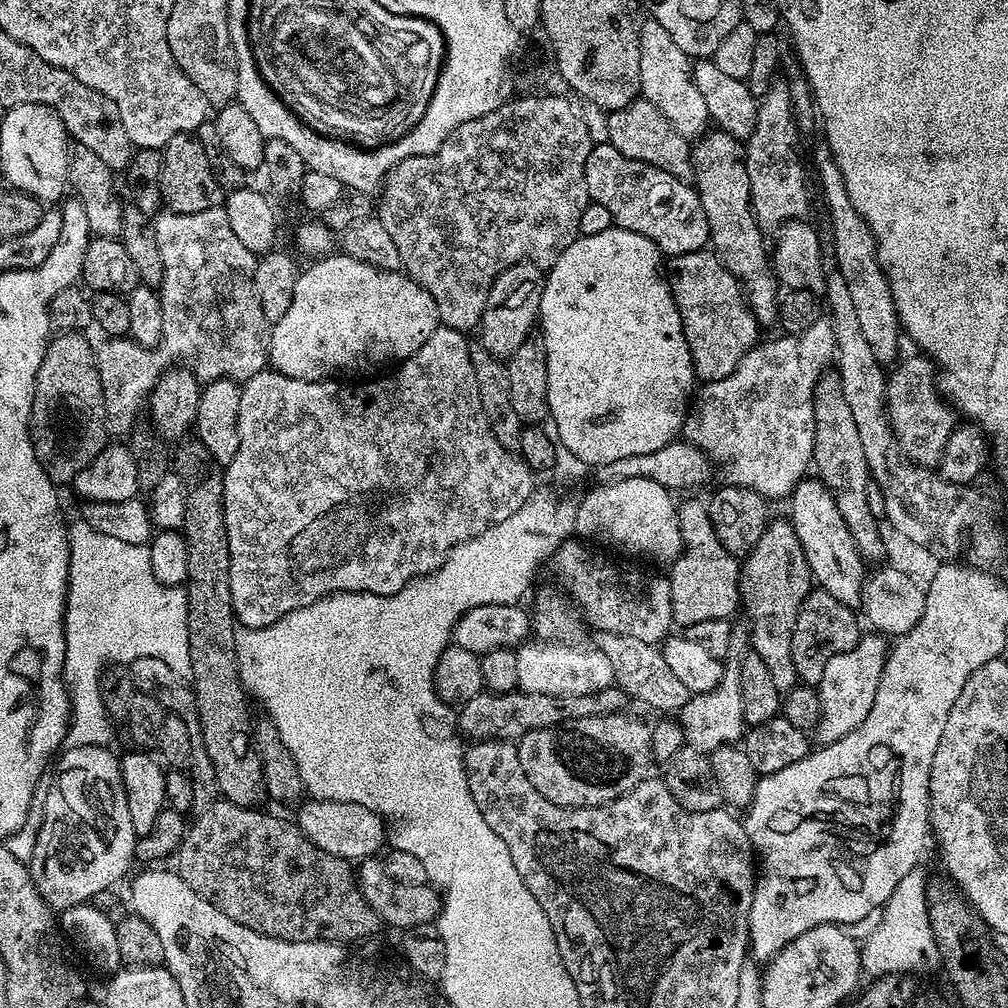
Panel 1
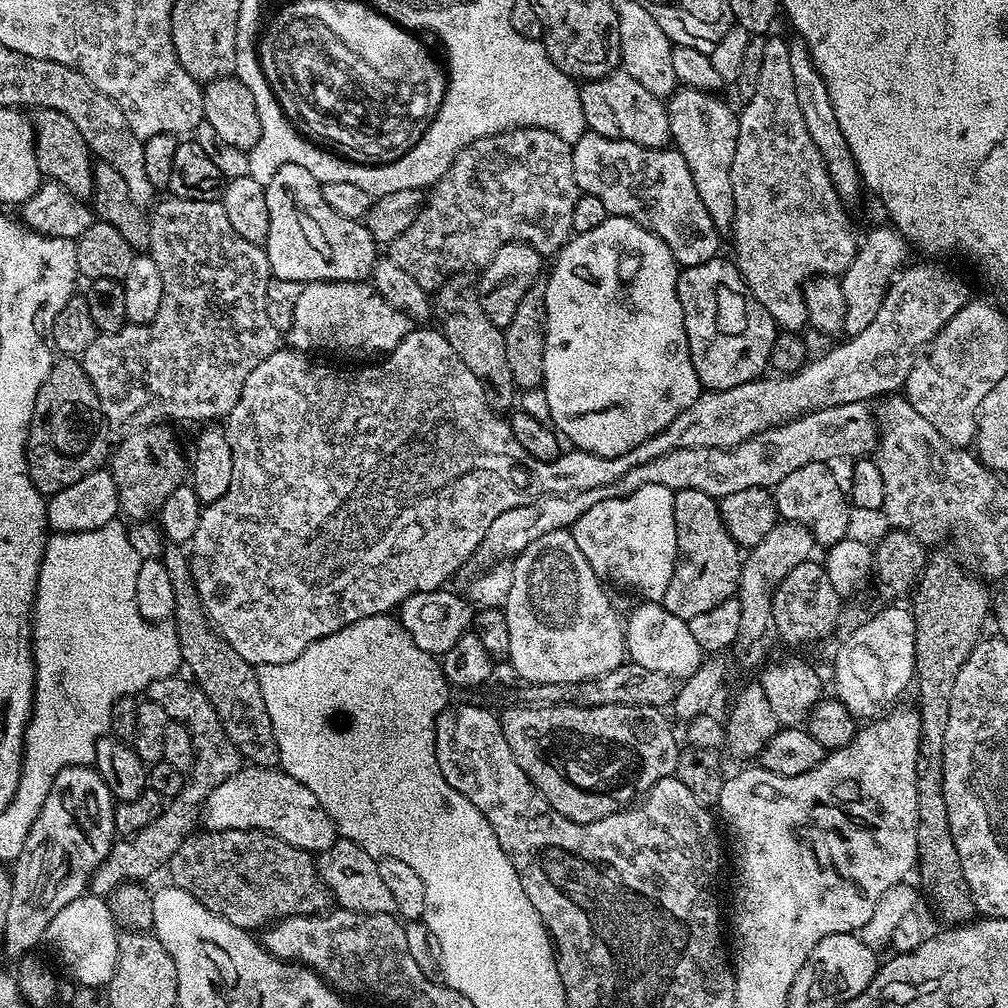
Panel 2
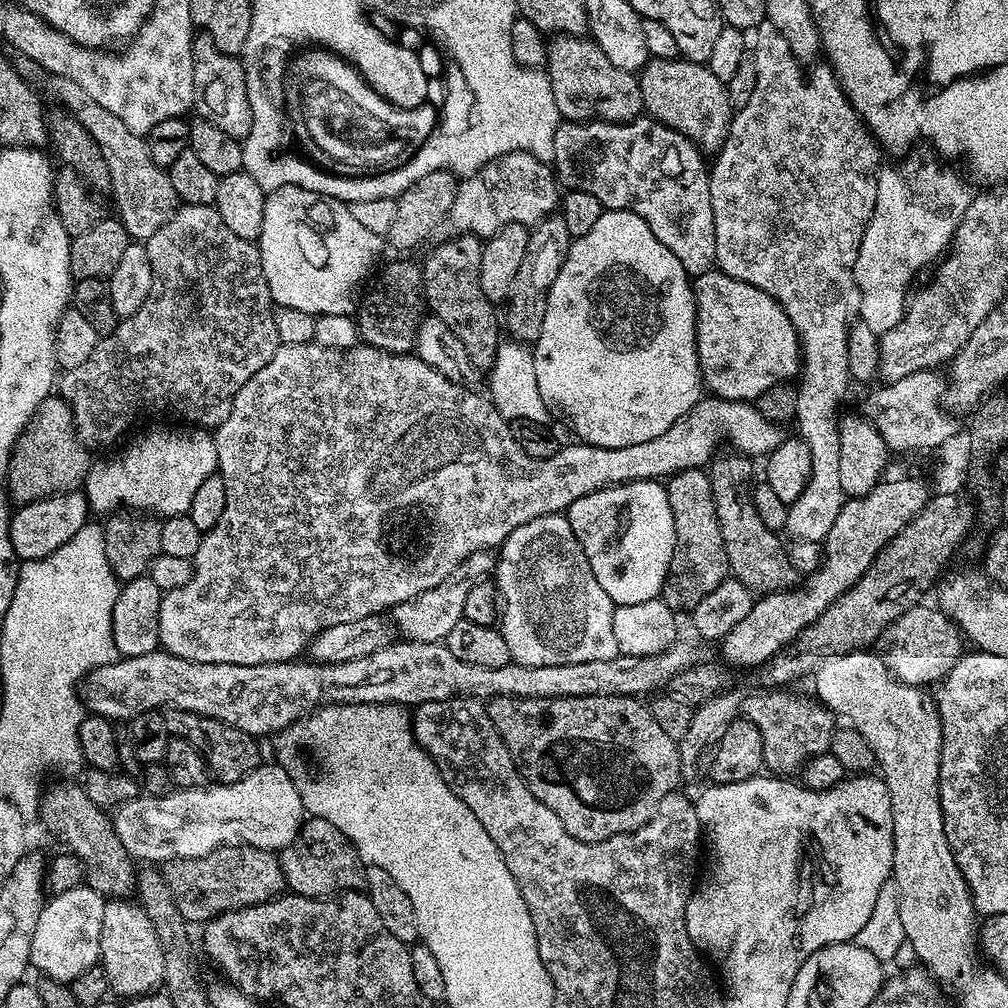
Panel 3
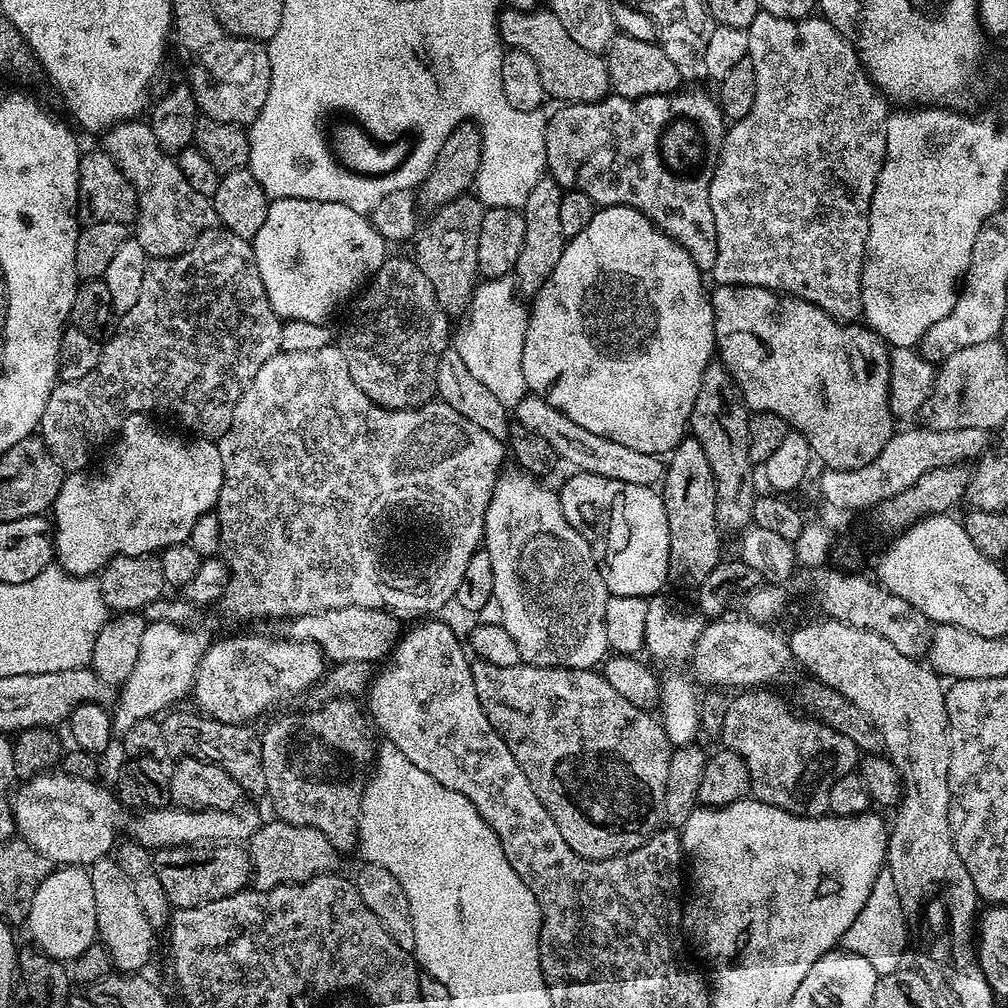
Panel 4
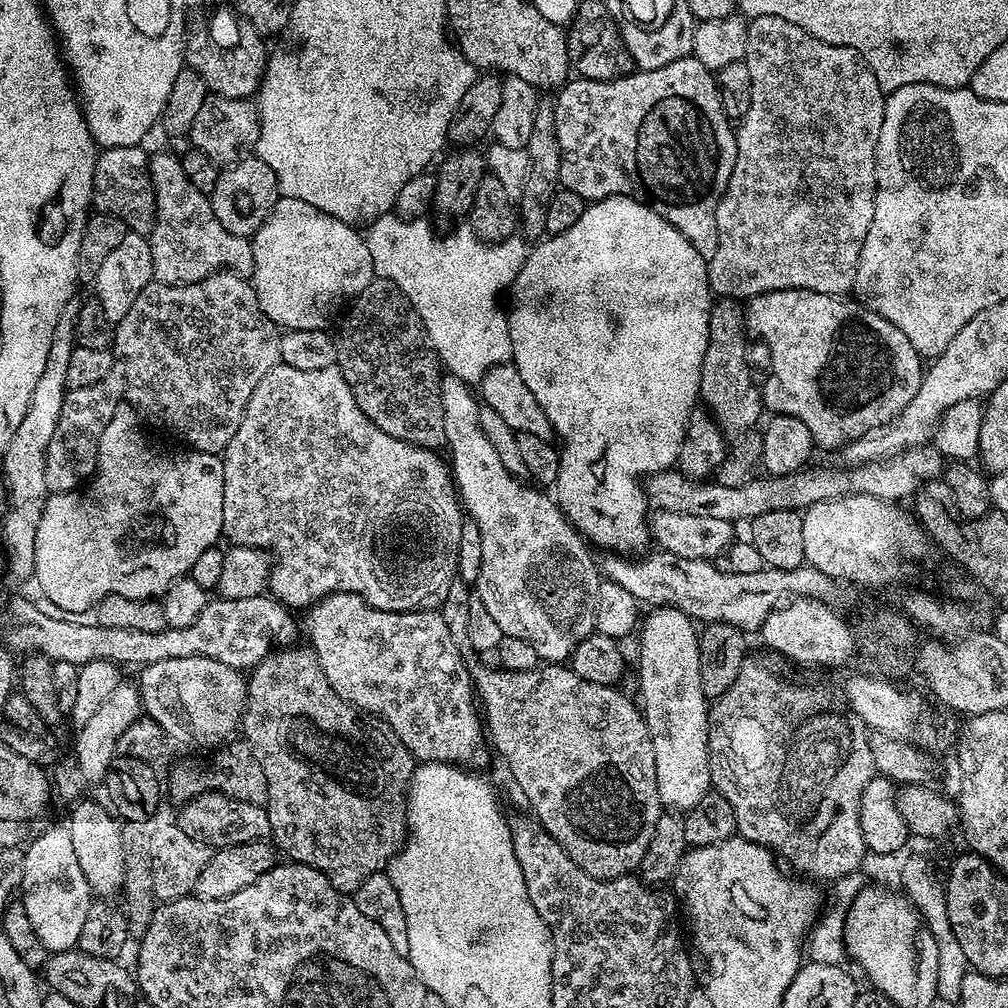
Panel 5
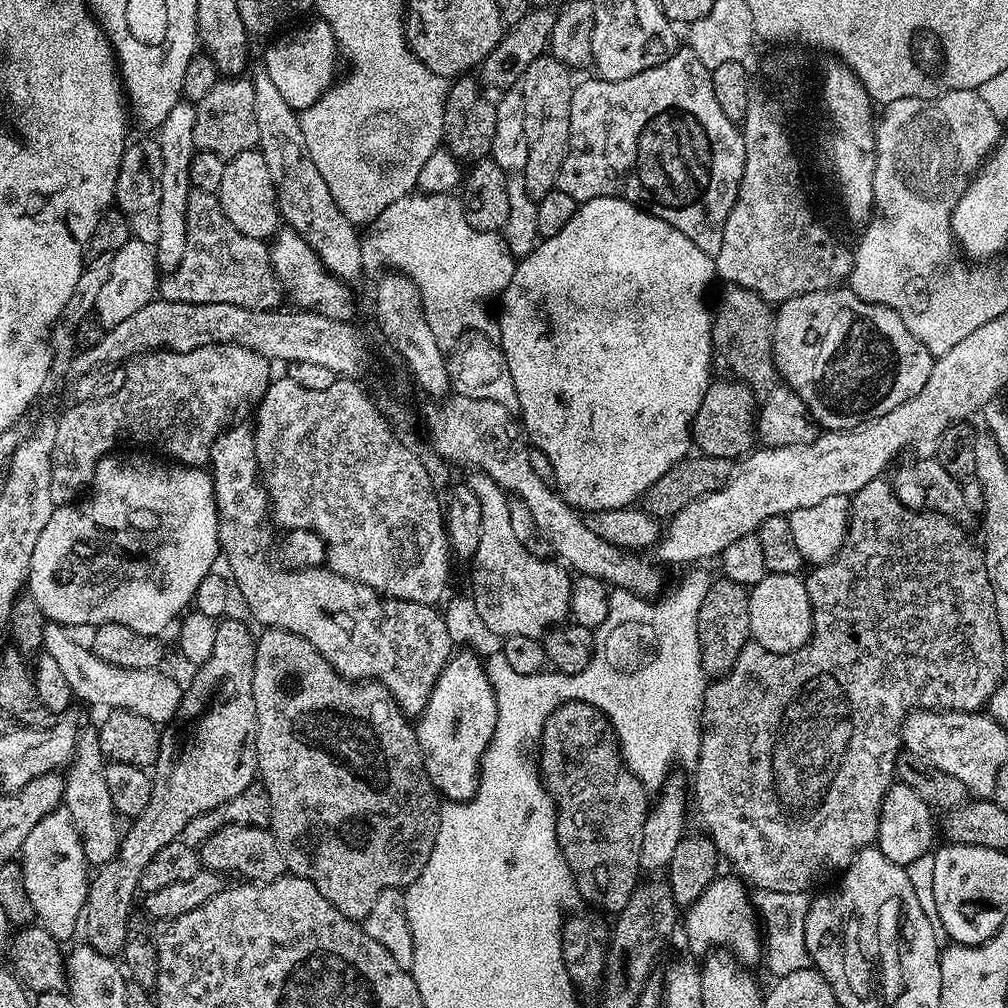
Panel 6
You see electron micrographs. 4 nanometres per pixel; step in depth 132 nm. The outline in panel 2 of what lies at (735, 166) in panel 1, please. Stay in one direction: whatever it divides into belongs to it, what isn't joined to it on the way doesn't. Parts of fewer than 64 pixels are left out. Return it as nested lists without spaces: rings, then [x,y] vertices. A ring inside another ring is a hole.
[[[680,86],[667,97],[666,105],[671,143],[682,154],[682,158],[686,158],[686,166],[690,166],[694,190],[698,190],[698,198],[702,198],[702,206],[706,206],[706,214],[710,214],[710,222],[714,222],[718,229],[728,230],[731,229],[734,218],[732,167],[740,117],[737,109],[732,109],[722,97],[715,92]]]

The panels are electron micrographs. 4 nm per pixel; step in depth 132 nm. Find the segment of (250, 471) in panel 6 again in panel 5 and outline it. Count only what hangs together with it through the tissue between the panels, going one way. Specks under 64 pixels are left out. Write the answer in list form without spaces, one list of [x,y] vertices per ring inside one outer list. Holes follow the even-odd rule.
[[[334,592],[331,596],[326,596],[322,600],[316,601],[311,608],[307,609],[305,620],[302,624],[308,627],[310,647],[320,660],[322,670],[326,674],[326,680],[330,686],[342,697],[347,704],[353,704],[361,712],[370,712],[373,716],[379,716],[386,721],[398,734],[398,738],[403,742],[417,761],[430,764],[450,764],[455,762],[460,766],[468,766],[471,760],[476,760],[483,754],[483,744],[486,744],[486,732],[482,727],[482,716],[478,711],[478,697],[472,687],[472,675],[468,673],[467,666],[462,662],[462,654],[458,654],[458,646],[454,646],[454,638],[450,638],[450,626],[440,617],[439,611],[421,610],[419,612],[383,612],[377,608],[372,608],[358,594],[353,592]]]

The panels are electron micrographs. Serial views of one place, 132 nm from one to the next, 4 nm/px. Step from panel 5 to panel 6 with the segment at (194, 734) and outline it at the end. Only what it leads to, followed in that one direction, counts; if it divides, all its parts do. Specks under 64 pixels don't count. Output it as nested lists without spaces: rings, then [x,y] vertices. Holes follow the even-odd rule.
[[[45,623],[43,651],[56,659],[77,701],[89,700],[92,704],[101,704],[104,710],[125,708],[134,714],[142,714],[142,718],[150,718],[157,726],[164,726],[167,720],[175,718],[180,708],[180,684],[174,677],[155,668],[138,670],[114,666],[98,658],[87,643],[79,644],[68,635],[70,632],[65,625]]]

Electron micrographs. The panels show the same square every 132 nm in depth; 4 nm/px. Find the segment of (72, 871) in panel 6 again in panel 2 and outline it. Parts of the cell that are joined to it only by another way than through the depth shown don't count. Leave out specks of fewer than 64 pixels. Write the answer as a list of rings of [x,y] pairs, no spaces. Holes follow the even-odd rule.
[[[85,894],[74,898],[70,906],[62,906],[62,910],[54,914],[54,922],[50,922],[46,933],[46,944],[56,951],[61,966],[76,979],[77,985],[104,988],[114,974],[118,958],[117,935],[118,929],[107,899]]]

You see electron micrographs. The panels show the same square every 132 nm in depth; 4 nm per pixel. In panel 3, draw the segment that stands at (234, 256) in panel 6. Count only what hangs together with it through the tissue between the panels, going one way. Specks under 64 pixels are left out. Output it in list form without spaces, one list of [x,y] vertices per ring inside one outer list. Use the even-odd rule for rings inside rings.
[[[53,74],[45,75],[44,78],[45,86],[60,99],[57,101],[75,114],[78,122],[82,122],[82,126],[90,130],[90,138],[94,138],[94,142],[98,142],[102,149],[102,158],[106,158],[106,166],[110,166],[110,195],[116,199],[115,215],[121,226],[128,231],[133,241],[146,242],[158,230],[162,230],[162,226],[166,226],[178,207],[174,186],[170,186],[167,171],[155,165],[150,158],[147,139],[126,130],[126,122],[114,118],[114,114],[110,114],[106,106],[94,102],[94,98],[90,98],[90,94],[86,94],[86,90],[78,86],[78,82],[70,82],[70,78]]]

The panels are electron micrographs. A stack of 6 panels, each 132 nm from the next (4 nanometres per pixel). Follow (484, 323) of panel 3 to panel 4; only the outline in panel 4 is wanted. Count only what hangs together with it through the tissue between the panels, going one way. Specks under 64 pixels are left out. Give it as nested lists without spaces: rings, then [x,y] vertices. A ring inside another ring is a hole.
[[[465,194],[446,202],[444,206],[427,217],[425,224],[414,237],[415,262],[426,274],[432,285],[437,302],[448,314],[467,309],[478,285],[478,230],[482,230],[485,207],[475,195]]]

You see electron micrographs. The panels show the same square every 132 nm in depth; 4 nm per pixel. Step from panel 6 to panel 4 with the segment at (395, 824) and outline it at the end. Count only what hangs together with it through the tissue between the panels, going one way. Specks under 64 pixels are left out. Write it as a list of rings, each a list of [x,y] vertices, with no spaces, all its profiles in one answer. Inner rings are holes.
[[[328,698],[321,708],[309,712],[288,712],[280,716],[265,732],[259,733],[262,746],[262,766],[266,766],[266,797],[279,819],[294,826],[310,826],[320,830],[344,854],[357,847],[356,827],[360,821],[360,803],[366,777],[374,760],[374,744],[364,729],[366,716],[356,709],[352,698]]]

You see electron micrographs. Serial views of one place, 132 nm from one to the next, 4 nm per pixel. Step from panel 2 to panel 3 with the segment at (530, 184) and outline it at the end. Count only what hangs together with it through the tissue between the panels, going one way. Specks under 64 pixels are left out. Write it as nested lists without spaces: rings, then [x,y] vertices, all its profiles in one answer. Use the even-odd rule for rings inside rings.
[[[506,152],[502,156],[493,158],[480,171],[473,172],[459,181],[453,206],[446,219],[447,227],[452,227],[451,231],[456,234],[487,238],[502,230],[502,226],[511,224],[535,226],[538,221],[557,211],[562,196],[559,191],[556,193],[556,188],[558,189],[558,181],[553,169],[545,161],[539,160],[529,152]]]

